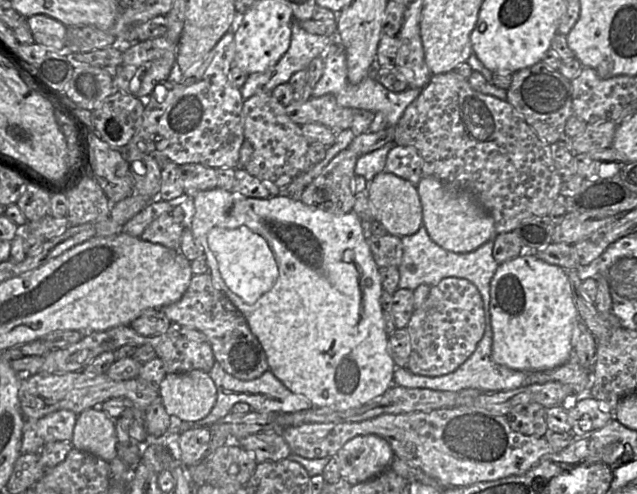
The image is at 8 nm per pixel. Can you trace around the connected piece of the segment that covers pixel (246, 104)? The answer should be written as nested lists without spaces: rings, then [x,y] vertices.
[[[271,94],[253,95],[243,102],[243,134],[252,148],[253,153],[244,169],[252,176],[269,185],[285,189],[299,174],[308,169],[308,140],[303,136],[301,126],[294,123],[286,114],[286,107],[279,103]]]

